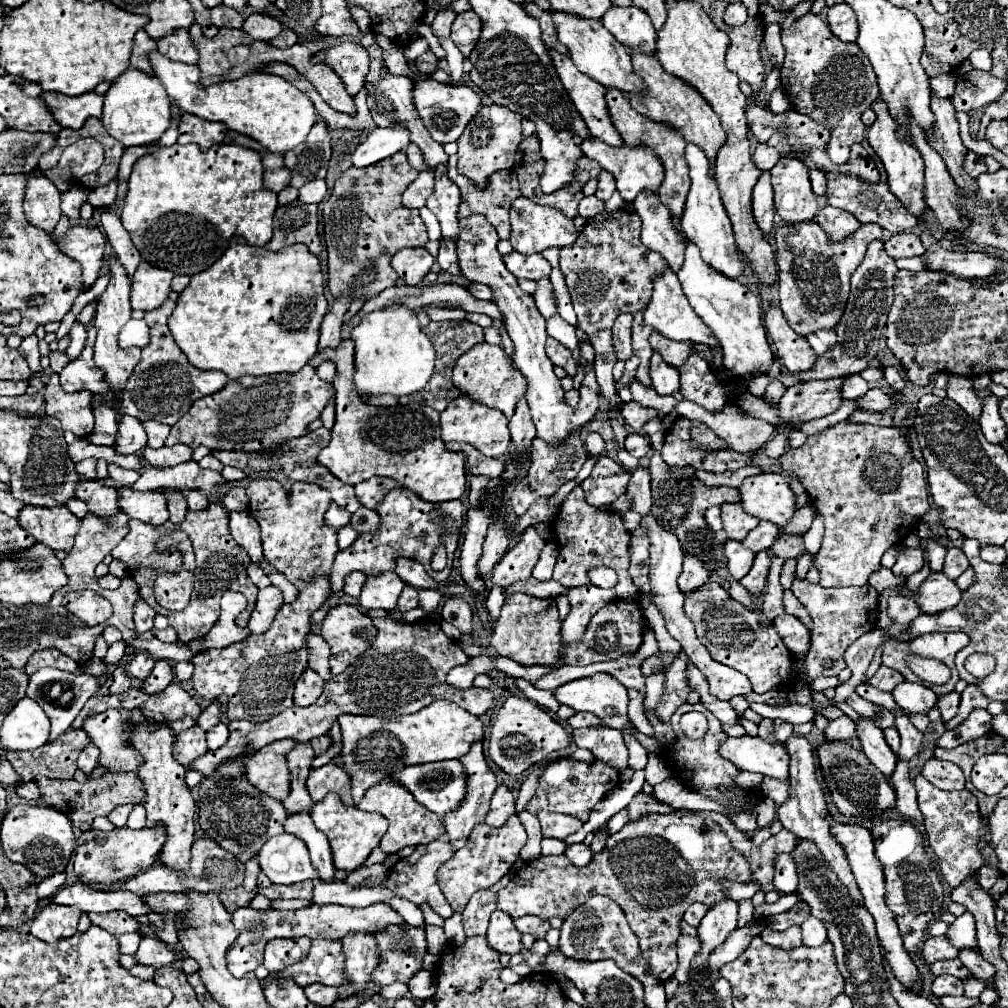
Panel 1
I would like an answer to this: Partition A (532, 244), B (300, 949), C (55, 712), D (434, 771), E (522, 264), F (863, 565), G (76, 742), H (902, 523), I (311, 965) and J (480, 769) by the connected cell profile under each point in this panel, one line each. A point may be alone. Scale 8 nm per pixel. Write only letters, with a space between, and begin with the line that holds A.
A
B
C
D
E
F H
G
I
J

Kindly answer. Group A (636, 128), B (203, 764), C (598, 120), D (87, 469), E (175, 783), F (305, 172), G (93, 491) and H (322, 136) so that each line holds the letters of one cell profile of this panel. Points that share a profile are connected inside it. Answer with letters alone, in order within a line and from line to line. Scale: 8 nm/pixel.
A
B
C
D
E
F H
G

